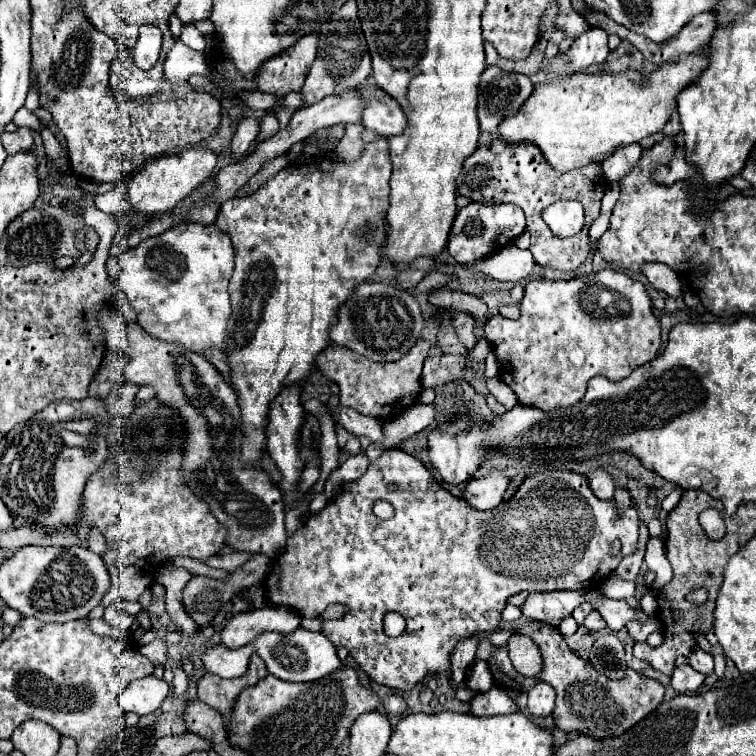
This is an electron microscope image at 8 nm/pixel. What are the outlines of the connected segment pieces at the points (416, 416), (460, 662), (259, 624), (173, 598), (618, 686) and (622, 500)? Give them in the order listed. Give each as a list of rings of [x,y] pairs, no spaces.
[[[420,402],[414,404],[412,408],[408,408],[404,414],[400,414],[392,422],[386,422],[382,426],[384,440],[380,444],[370,444],[364,454],[368,456],[370,462],[378,460],[384,450],[394,448],[398,442],[402,442],[402,440],[422,432],[424,428],[428,428],[434,422],[434,414],[436,414],[434,404],[420,404]]]
[[[464,638],[456,644],[454,652],[450,654],[450,666],[452,666],[452,686],[458,686],[460,682],[464,682],[466,678],[466,668],[472,664],[474,656],[476,656],[476,648],[478,648],[478,642],[474,638]]]
[[[264,606],[260,610],[238,612],[222,630],[222,644],[240,648],[262,632],[292,632],[300,626],[300,616],[284,606]]]
[[[176,566],[162,568],[160,574],[156,576],[156,580],[166,588],[166,612],[168,612],[168,616],[180,626],[180,632],[188,634],[188,636],[196,634],[196,622],[184,610],[182,590],[192,576],[194,574],[190,570],[176,568]]]
[[[528,622],[526,626],[518,628],[516,632],[518,632],[518,634],[524,634],[524,636],[528,636],[528,638],[532,638],[534,644],[540,648],[540,654],[542,654],[542,660],[544,660],[544,662],[542,662],[542,672],[540,672],[536,678],[528,678],[528,676],[518,674],[516,668],[512,666],[512,662],[510,662],[508,650],[506,650],[504,646],[500,646],[500,648],[490,656],[490,660],[488,660],[488,666],[490,666],[492,674],[494,674],[494,682],[496,682],[496,672],[498,672],[500,678],[502,678],[502,674],[504,674],[504,678],[502,678],[504,684],[496,684],[496,686],[498,686],[498,688],[504,686],[506,690],[508,690],[508,688],[514,688],[514,690],[520,692],[528,692],[539,681],[550,684],[550,686],[556,690],[556,708],[554,708],[552,716],[554,716],[556,726],[558,726],[560,730],[564,730],[564,732],[580,732],[580,734],[592,736],[592,738],[596,738],[596,740],[620,736],[620,734],[624,734],[626,730],[630,730],[632,726],[636,726],[642,718],[646,718],[652,710],[656,710],[658,704],[660,704],[662,698],[664,698],[664,686],[662,686],[660,682],[656,682],[656,680],[652,680],[652,678],[646,678],[646,676],[642,676],[642,674],[638,674],[638,672],[634,672],[634,670],[628,670],[622,680],[608,680],[608,678],[600,676],[586,660],[582,660],[578,654],[574,654],[574,652],[568,648],[568,644],[564,642],[562,634],[560,634],[554,626],[548,626],[548,624],[544,624],[544,622]]]
[[[616,488],[616,494],[614,494],[614,500],[616,500],[616,508],[620,514],[624,514],[624,510],[632,504],[630,500],[630,494],[626,488]]]

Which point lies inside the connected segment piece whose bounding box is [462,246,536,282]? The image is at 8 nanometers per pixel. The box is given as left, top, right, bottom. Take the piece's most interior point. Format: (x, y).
(511, 264)

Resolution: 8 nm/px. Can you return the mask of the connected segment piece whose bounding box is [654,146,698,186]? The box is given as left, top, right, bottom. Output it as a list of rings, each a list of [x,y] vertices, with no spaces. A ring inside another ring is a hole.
[[[676,148],[672,160],[664,166],[660,166],[656,172],[654,172],[654,180],[660,182],[660,184],[674,184],[678,180],[686,180],[686,178],[692,178],[696,172],[696,168],[692,168],[692,164],[686,162],[686,156],[684,156],[684,148]]]

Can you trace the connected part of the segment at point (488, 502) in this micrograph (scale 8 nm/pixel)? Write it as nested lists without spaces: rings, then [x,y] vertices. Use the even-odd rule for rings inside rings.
[[[492,472],[486,478],[470,480],[462,492],[462,498],[478,510],[492,510],[496,508],[508,486],[508,478],[502,472]]]

